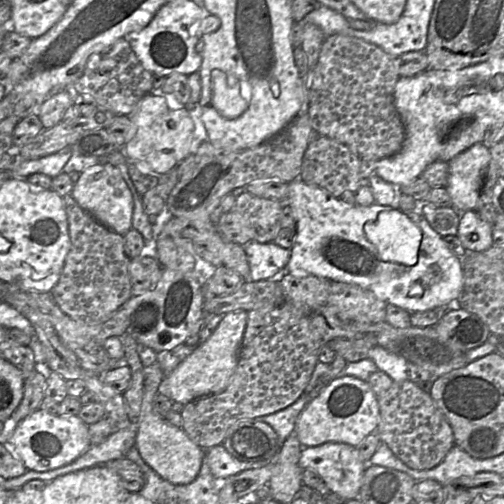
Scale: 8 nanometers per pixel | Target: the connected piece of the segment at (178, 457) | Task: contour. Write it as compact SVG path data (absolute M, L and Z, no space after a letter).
M158 362L144 368L144 395L136 422L135 447L143 460L163 479L172 484L189 484L199 474L206 451L193 442L182 428L175 427L154 412L153 401L164 379Z

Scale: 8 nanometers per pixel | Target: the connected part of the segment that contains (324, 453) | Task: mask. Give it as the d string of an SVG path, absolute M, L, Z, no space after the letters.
M326 442L319 446L303 447L299 466L303 470L306 468L315 470L333 493L346 500L352 500L359 498L367 463L361 458L357 447L345 443Z

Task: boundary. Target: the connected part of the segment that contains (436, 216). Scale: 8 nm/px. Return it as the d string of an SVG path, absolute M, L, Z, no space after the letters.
M415 200L410 208L404 207L403 209L423 215L432 229L441 237L457 236L458 234L461 213L463 212L457 211L453 207L436 207Z

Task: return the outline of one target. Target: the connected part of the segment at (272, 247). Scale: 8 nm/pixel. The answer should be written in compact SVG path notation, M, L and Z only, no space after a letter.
M251 241L244 246L250 267L250 281L266 279L281 281L289 262L291 250L273 242L259 243Z

